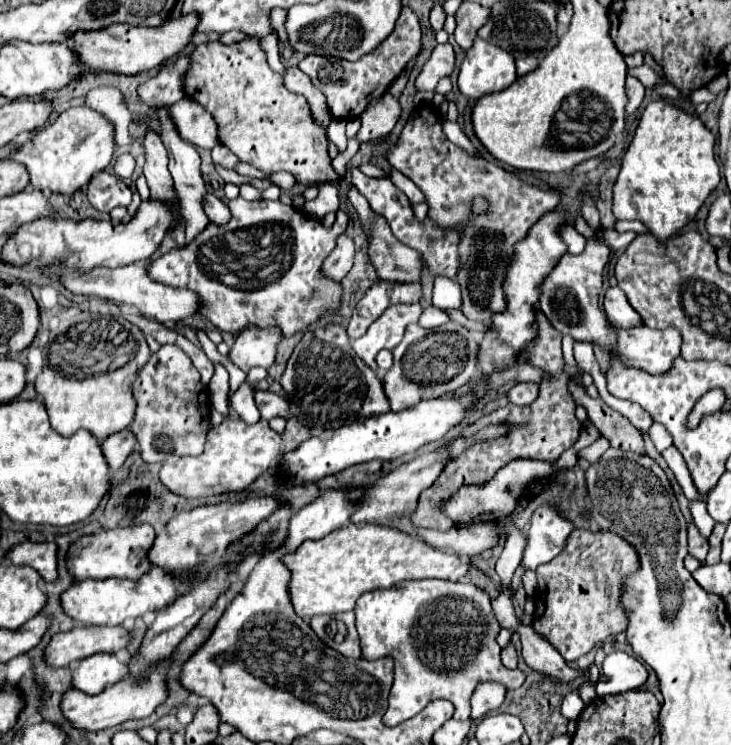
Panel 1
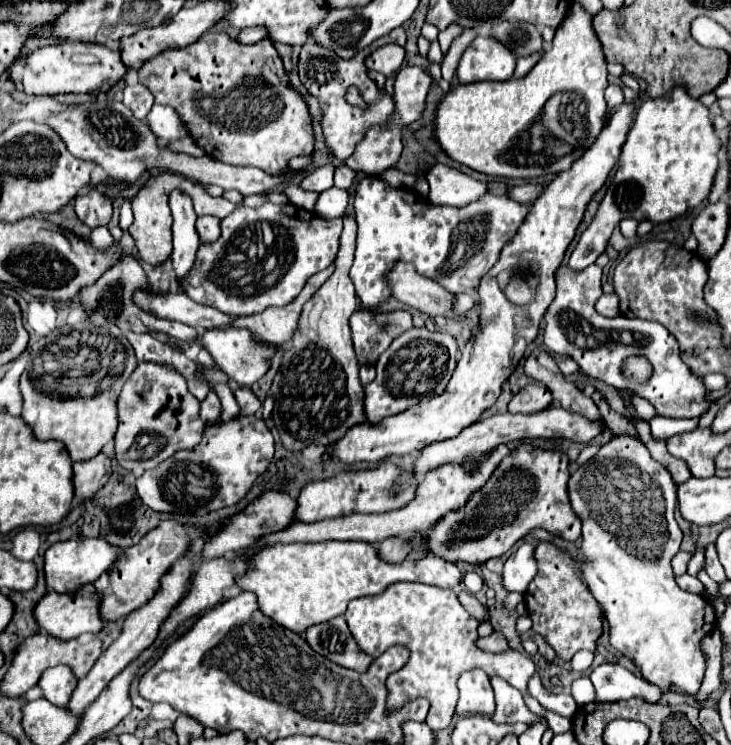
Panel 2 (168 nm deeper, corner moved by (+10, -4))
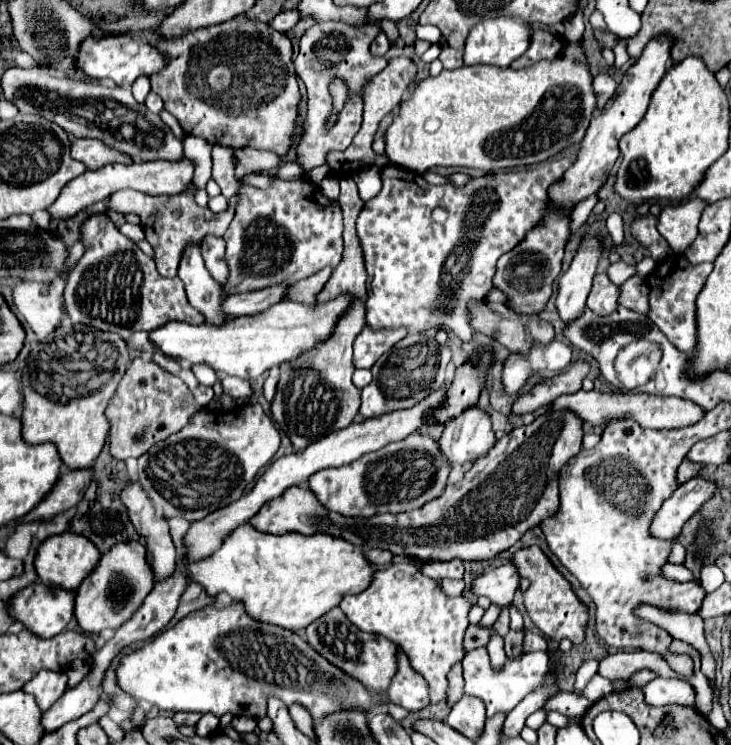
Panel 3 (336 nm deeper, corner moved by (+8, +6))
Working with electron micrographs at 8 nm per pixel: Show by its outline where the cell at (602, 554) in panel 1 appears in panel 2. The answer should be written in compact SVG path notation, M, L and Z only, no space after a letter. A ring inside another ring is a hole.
M540 542L536 546L538 574L530 582L524 602L532 618L532 630L540 634L562 660L572 660L578 650L596 650L596 642L602 636L602 606L596 602L582 578L582 558L572 558L552 542Z

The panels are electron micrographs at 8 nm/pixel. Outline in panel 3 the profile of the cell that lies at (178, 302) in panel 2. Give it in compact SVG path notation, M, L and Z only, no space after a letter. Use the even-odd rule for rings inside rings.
M274 284L270 288L262 288L262 290L252 290L252 292L242 292L242 294L230 294L224 300L224 312L230 312L232 316L242 316L242 314L258 314L264 312L266 308L278 304L286 292L288 292L288 284Z

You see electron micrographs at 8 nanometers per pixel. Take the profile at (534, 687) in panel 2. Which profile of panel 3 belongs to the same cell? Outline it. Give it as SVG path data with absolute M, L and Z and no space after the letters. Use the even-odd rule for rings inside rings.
M476 648L464 656L462 666L466 680L464 692L480 698L486 706L486 718L492 718L498 712L502 714L512 712L514 706L526 694L530 694L530 688L542 684L542 676L546 676L546 668L548 668L548 652L524 652L518 658L506 658L506 664L500 670L494 670L488 658L488 650Z

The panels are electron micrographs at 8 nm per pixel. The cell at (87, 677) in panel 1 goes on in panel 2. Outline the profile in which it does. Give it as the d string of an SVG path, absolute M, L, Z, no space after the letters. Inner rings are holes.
M56 666L56 668L48 668L38 686L42 688L44 698L48 698L52 704L56 706L66 706L70 702L72 692L78 686L78 678L74 676L72 670L68 670L68 666Z

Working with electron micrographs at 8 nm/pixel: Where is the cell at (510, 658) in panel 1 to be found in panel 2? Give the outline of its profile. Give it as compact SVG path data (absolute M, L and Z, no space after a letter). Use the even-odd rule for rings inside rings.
M494 632L494 634L488 636L488 638L478 638L476 644L478 644L480 650L484 650L484 652L492 652L492 654L502 654L502 652L508 650L508 642L506 642L506 638L504 638L502 634L498 634L498 632Z

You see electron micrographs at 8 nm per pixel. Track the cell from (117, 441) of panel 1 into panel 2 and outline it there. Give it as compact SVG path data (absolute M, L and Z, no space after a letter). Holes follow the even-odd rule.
M100 452L90 460L74 462L74 488L76 494L82 494L84 498L90 498L96 490L100 490L112 472L110 458Z

